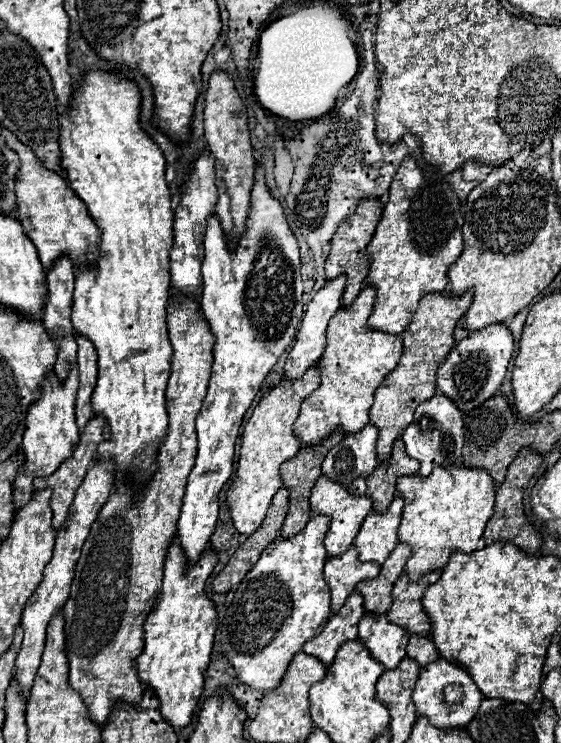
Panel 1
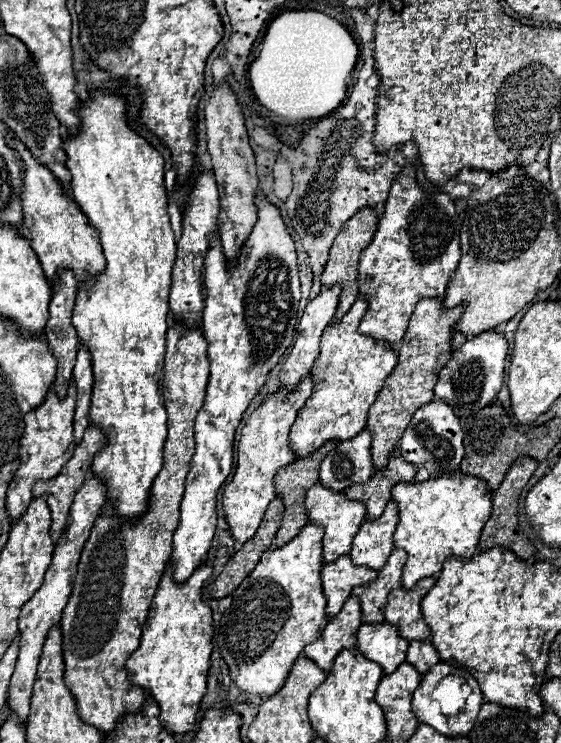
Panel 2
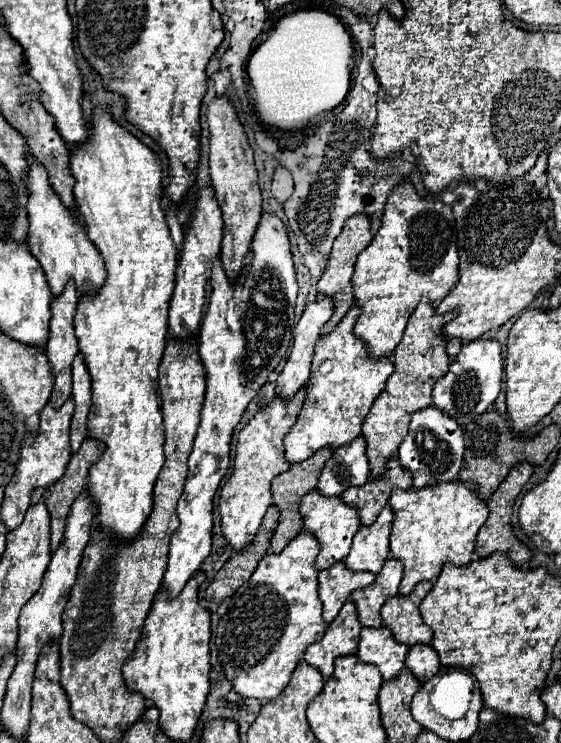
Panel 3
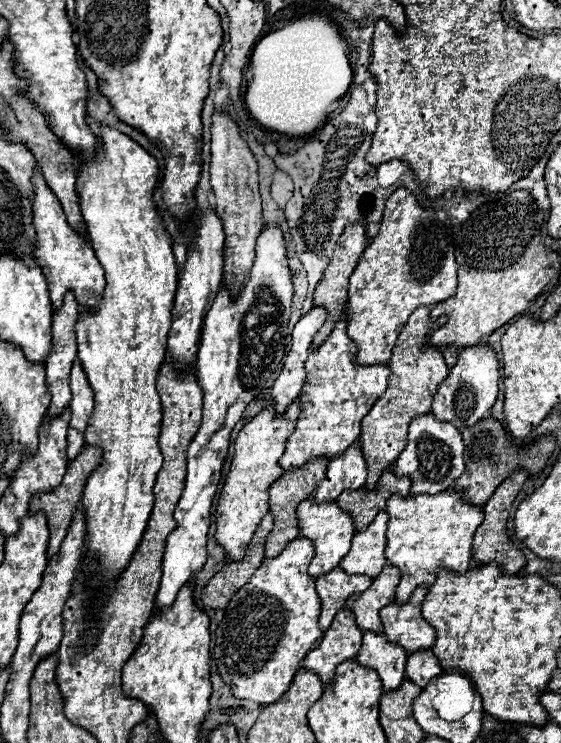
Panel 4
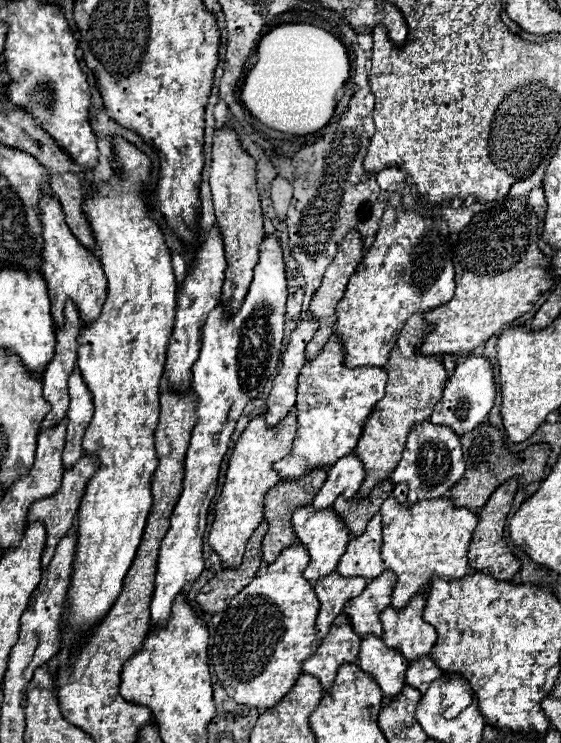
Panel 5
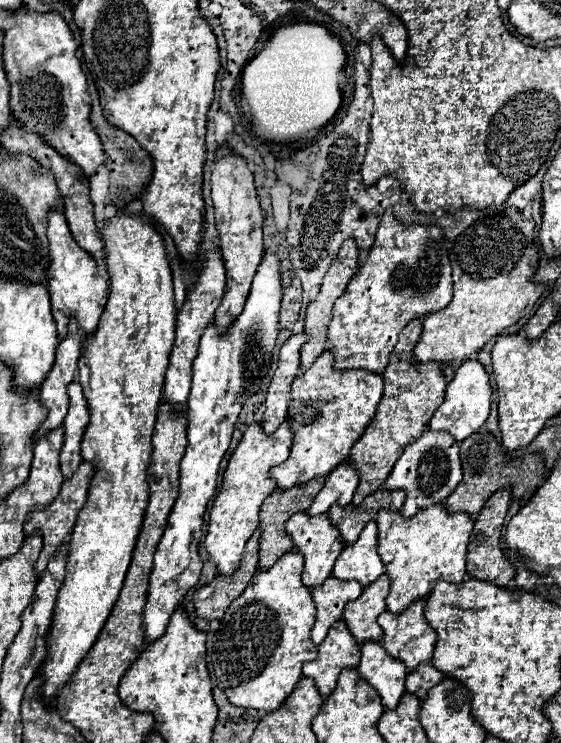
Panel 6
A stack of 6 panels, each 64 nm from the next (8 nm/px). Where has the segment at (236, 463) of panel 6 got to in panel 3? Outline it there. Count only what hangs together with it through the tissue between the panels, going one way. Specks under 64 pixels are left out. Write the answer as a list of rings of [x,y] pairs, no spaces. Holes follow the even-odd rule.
[[[300,388],[288,400],[276,396],[238,434],[234,470],[230,480],[224,484],[220,492],[222,532],[234,550],[242,550],[252,542],[268,506],[272,504],[272,492],[270,492],[272,480],[280,472],[286,472],[290,468],[290,462],[284,458],[284,436],[294,426],[298,412],[304,404],[304,398],[306,398],[306,388]]]

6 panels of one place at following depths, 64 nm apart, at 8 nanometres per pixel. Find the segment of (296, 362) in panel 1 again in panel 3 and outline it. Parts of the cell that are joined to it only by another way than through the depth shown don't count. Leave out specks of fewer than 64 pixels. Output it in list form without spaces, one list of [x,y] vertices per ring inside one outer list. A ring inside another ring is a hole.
[[[322,296],[304,308],[304,314],[294,328],[292,352],[276,380],[276,394],[282,398],[292,398],[308,382],[314,346],[320,338],[322,326],[330,320],[332,312],[334,300],[330,296]]]

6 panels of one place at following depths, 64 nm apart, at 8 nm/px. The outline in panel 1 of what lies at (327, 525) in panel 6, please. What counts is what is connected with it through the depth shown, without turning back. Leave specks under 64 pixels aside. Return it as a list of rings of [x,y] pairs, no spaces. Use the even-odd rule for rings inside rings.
[[[320,476],[310,494],[310,510],[314,516],[330,516],[332,518],[324,544],[326,544],[328,556],[336,556],[336,554],[346,552],[352,546],[364,518],[372,512],[372,500],[368,496],[348,494],[348,488],[344,484],[338,484],[338,482],[330,480],[328,476]]]

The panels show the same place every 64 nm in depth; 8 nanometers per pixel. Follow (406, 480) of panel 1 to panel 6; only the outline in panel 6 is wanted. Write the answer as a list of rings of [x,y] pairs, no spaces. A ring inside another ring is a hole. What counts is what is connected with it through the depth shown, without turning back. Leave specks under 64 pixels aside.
[[[444,504],[418,510],[412,518],[404,518],[402,512],[382,508],[376,516],[378,522],[378,552],[386,566],[386,574],[392,578],[390,594],[386,598],[388,610],[400,614],[414,600],[424,598],[436,580],[460,584],[466,574],[466,546],[474,528],[474,520],[466,512],[450,514]]]

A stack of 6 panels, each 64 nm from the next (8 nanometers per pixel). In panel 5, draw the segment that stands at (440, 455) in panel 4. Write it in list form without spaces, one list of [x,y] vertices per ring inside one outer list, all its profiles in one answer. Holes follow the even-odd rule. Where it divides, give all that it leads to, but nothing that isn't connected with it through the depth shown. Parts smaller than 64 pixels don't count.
[[[418,422],[414,424],[402,460],[398,462],[396,470],[392,472],[392,482],[408,482],[408,504],[414,504],[424,498],[440,498],[450,492],[450,488],[462,478],[464,474],[464,458],[460,436],[450,430],[448,426],[434,426],[432,422]]]

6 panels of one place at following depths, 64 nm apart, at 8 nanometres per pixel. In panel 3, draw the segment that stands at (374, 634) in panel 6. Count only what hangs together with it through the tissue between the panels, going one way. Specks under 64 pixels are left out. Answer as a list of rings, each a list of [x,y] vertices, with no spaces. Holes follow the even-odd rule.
[[[390,558],[378,572],[374,584],[352,592],[350,600],[358,608],[358,620],[362,626],[366,626],[366,628],[382,626],[380,608],[384,606],[384,602],[388,598],[398,594],[400,578],[402,578],[402,562],[396,558]]]

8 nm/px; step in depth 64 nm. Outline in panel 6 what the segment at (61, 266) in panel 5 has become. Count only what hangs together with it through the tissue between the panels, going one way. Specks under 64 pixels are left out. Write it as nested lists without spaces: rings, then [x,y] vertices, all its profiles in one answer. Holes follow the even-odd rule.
[[[50,210],[48,214],[48,242],[50,242],[50,268],[48,268],[48,292],[52,302],[52,316],[58,324],[58,338],[66,336],[68,318],[74,316],[86,334],[92,334],[98,326],[106,304],[106,280],[100,276],[98,264],[94,258],[82,250],[76,240],[72,238],[64,212]],[[62,258],[62,260],[60,260]]]

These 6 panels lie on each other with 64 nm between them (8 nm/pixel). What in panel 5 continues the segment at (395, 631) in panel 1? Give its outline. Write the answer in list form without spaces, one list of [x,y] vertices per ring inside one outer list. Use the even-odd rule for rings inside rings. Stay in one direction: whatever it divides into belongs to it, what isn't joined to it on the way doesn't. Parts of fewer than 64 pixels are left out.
[[[368,634],[362,638],[358,662],[364,672],[372,674],[378,682],[384,698],[394,698],[404,688],[408,660],[398,652],[384,644],[382,638]]]

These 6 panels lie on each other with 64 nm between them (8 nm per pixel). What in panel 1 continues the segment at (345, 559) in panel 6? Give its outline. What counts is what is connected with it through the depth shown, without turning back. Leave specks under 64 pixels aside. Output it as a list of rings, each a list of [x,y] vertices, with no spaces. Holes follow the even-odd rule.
[[[396,496],[394,502],[384,512],[370,512],[354,540],[354,546],[360,552],[360,560],[364,562],[386,562],[390,550],[398,544],[398,526],[402,518],[404,500]]]

